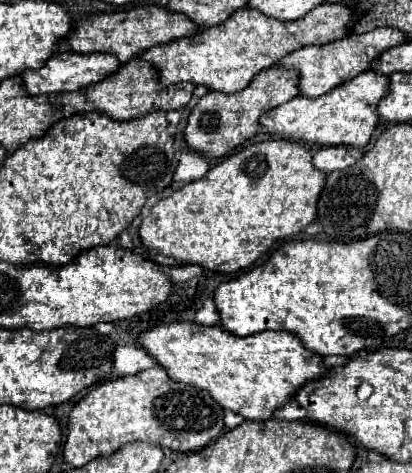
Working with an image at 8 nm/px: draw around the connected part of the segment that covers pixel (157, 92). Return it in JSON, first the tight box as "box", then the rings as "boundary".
{"box":[54,59,194,121],"boundary":[[[130,59],[128,63],[120,65],[114,75],[110,75],[98,83],[92,83],[88,87],[78,89],[78,91],[60,93],[58,99],[54,101],[54,105],[56,107],[70,105],[70,107],[74,107],[76,113],[98,111],[110,119],[128,121],[128,119],[142,117],[148,111],[156,111],[156,109],[162,109],[162,111],[182,109],[184,105],[188,105],[192,91],[194,91],[192,83],[178,83],[178,85],[170,85],[170,87],[160,87],[158,77],[156,77],[150,63],[146,63],[144,59]]]}

